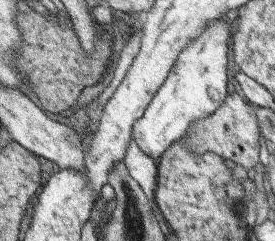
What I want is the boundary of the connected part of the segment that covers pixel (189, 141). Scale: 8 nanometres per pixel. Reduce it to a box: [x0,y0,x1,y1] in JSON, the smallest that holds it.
[177,92,259,170]

